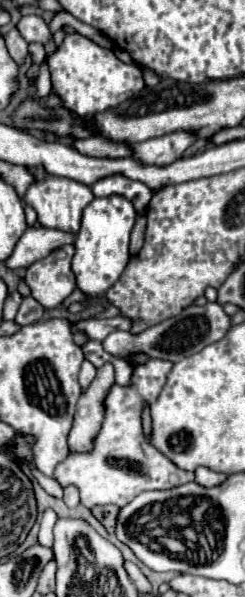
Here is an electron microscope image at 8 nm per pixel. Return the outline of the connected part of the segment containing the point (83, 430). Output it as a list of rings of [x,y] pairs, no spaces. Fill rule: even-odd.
[[[106,362],[104,366],[98,368],[96,378],[78,400],[74,426],[68,436],[70,452],[90,450],[94,434],[98,434],[98,426],[102,426],[102,398],[106,398],[106,390],[110,390],[112,384],[114,384],[114,366],[112,362]]]

